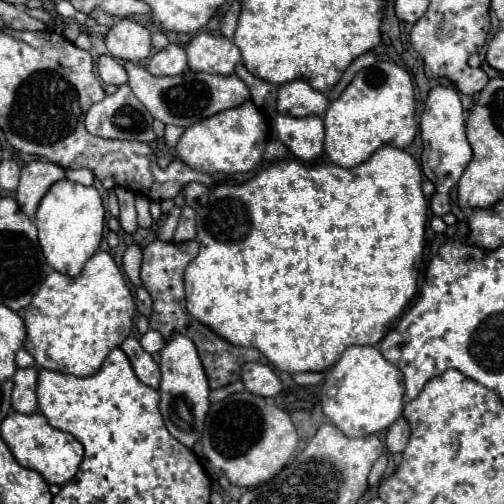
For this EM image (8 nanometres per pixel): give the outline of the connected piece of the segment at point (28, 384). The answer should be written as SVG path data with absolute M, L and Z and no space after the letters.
M18 369L14 373L14 391L12 391L12 407L18 413L34 413L38 409L36 403L36 369Z

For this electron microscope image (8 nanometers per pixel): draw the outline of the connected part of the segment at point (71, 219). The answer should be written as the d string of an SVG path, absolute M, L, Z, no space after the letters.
M68 179L56 181L38 205L34 223L38 227L38 239L46 263L56 271L76 277L84 263L98 251L104 231L104 203L94 185L86 187Z

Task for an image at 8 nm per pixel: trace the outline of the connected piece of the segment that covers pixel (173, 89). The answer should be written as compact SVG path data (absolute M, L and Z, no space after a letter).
M124 61L124 69L128 73L128 85L132 87L134 95L144 103L144 107L148 107L150 115L154 119L160 119L162 123L178 127L190 127L218 111L236 107L250 99L246 83L236 75L210 75L210 73L186 71L184 75L156 77L148 73L146 67L132 61Z

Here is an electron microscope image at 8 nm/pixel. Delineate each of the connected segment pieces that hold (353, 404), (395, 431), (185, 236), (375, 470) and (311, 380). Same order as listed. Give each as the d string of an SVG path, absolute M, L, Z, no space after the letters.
M348 347L338 363L328 369L322 385L324 415L348 437L362 437L388 429L404 409L404 377L394 363L388 363L376 347Z
M400 417L386 433L386 445L390 453L402 453L408 443L408 437L410 437L410 423L404 417Z
M184 205L182 207L182 215L178 221L178 229L174 233L174 241L176 243L184 243L184 241L192 241L196 239L196 225L194 225L194 209Z
M382 455L382 457L374 463L374 467L372 467L372 471L370 471L370 479L368 479L370 489L378 485L378 481L382 479L382 475L384 475L384 471L386 471L386 465L388 465L388 457L386 457L386 455Z
M296 373L294 381L298 385L316 385L324 379L324 373Z

